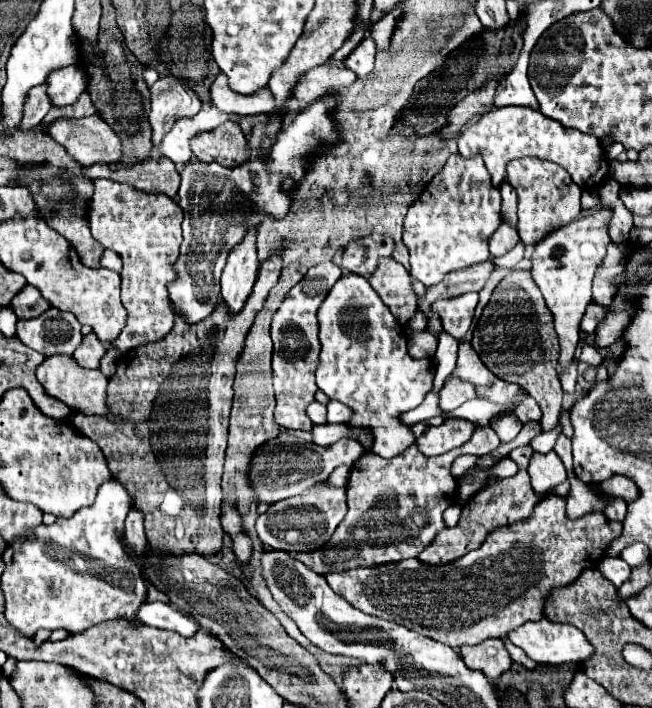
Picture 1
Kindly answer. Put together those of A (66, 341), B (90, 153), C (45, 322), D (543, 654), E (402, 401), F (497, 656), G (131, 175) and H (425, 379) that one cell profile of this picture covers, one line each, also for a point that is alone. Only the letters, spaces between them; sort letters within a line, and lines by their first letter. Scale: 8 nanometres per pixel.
A C
B
D
E H
F
G

